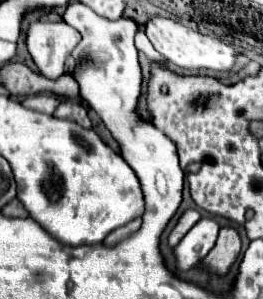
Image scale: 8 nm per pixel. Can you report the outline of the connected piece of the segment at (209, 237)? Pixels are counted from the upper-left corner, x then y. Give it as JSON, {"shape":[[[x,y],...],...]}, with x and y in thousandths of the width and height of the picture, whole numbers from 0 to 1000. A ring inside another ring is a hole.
{"shape":[[[810,726],[757,732],[665,826],[673,906],[719,906],[734,886],[749,886],[817,819],[825,779],[833,779],[833,746]]]}

